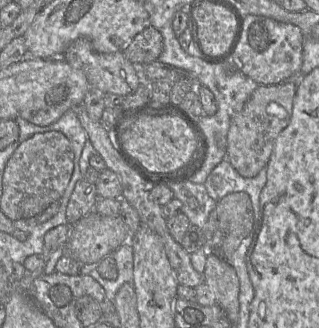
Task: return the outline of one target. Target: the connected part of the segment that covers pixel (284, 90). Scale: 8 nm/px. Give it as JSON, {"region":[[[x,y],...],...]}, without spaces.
{"region":[[[291,81],[278,84],[259,84],[243,109],[235,114],[227,136],[226,158],[245,178],[255,177],[267,166],[279,134],[290,122],[297,86]]]}

